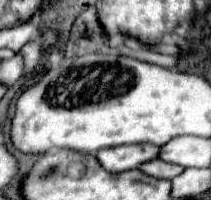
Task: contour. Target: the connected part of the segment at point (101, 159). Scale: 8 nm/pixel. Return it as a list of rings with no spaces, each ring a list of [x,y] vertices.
[[[120,145],[120,147],[110,147],[102,149],[96,153],[98,163],[110,171],[110,173],[122,173],[128,169],[136,169],[138,165],[156,159],[156,145]]]

